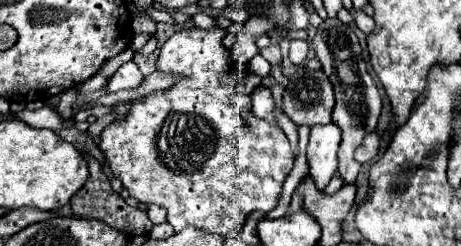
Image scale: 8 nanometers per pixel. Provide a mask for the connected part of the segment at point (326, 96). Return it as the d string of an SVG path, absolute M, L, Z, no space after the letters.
M299 68L283 88L283 114L297 126L329 124L335 106L333 86L323 70Z

